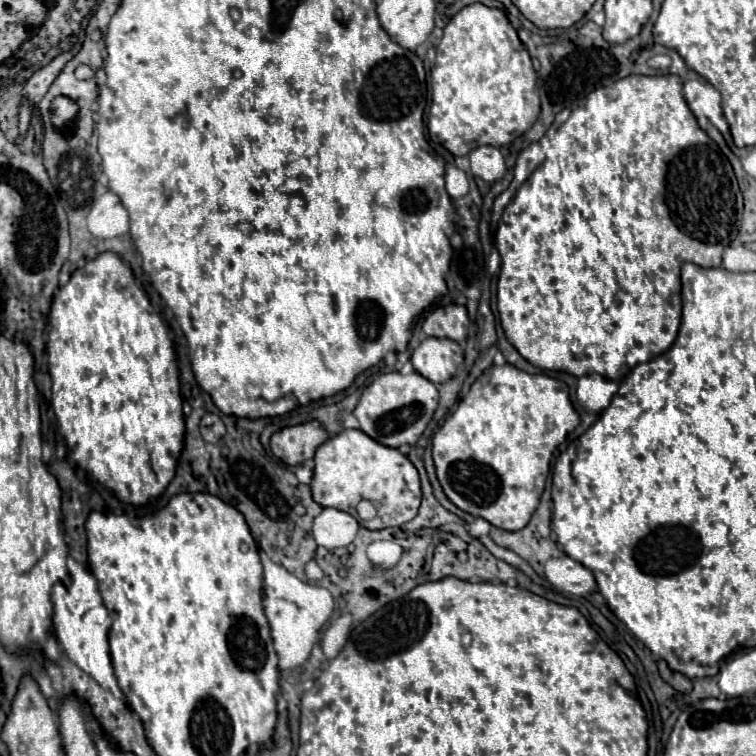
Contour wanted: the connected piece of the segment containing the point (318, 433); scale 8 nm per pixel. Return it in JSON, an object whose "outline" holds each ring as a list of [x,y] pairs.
{"outline":[[[317,421],[285,427],[271,437],[271,453],[285,465],[301,465],[313,459],[315,449],[327,439],[329,433]]]}

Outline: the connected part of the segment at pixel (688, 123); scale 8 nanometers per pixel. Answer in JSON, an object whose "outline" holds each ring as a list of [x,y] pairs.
{"outline":[[[629,75],[629,77],[623,77],[607,87],[599,87],[595,89],[593,93],[589,93],[587,97],[583,99],[577,99],[573,101],[569,107],[565,107],[563,111],[557,113],[555,121],[551,123],[551,127],[547,129],[547,133],[531,143],[529,147],[525,147],[519,157],[517,157],[517,165],[515,165],[515,177],[511,181],[511,185],[495,199],[495,207],[493,207],[493,219],[497,221],[497,231],[495,231],[495,247],[497,247],[497,235],[499,235],[499,255],[501,255],[501,273],[499,273],[499,283],[497,283],[497,309],[499,309],[499,319],[501,319],[501,325],[505,329],[505,335],[509,339],[511,345],[515,345],[515,349],[521,353],[521,357],[525,357],[531,365],[539,367],[539,369],[551,369],[551,371],[567,371],[575,377],[583,377],[583,375],[593,375],[593,373],[599,373],[607,379],[619,379],[623,371],[629,371],[633,369],[635,365],[639,363],[647,363],[649,359],[665,353],[675,337],[677,337],[677,331],[679,331],[679,323],[681,323],[681,279],[679,279],[679,271],[681,271],[681,265],[683,263],[695,263],[695,265],[707,265],[707,267],[721,267],[721,255],[723,251],[737,239],[737,229],[739,229],[739,223],[741,223],[741,215],[743,215],[743,195],[739,191],[739,185],[737,185],[737,179],[735,179],[735,173],[733,173],[733,167],[731,163],[723,159],[717,143],[697,125],[697,119],[695,115],[691,113],[691,109],[687,107],[685,103],[685,97],[683,97],[683,83],[679,79],[679,75]]]}

